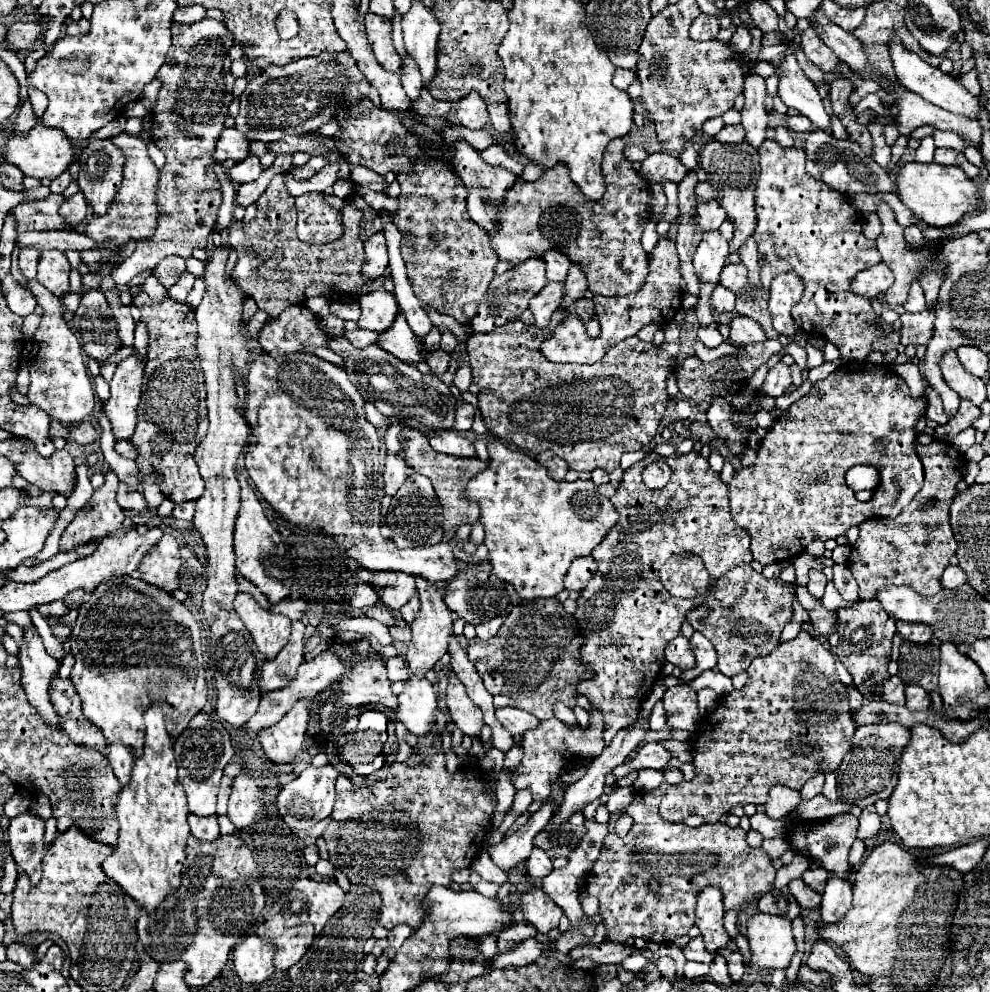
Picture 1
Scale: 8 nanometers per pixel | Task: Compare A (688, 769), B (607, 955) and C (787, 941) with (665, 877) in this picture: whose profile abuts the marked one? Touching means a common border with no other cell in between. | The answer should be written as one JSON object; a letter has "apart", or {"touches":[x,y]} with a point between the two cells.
{"A":{"touches":[679,770]},"B":{"touches":[614,941]},"C":{"touches":[747,920]}}

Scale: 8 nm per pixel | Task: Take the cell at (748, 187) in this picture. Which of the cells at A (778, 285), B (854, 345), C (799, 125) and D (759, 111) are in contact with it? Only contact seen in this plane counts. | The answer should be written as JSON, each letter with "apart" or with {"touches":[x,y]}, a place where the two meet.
{"A":"apart","B":{"touches":[754,191]},"C":"apart","D":{"touches":[750,144]}}

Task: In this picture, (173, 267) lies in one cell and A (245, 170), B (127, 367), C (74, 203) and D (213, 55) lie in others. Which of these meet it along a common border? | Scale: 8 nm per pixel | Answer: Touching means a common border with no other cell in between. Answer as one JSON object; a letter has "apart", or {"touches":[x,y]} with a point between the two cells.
{"A":"apart","B":"apart","C":"apart","D":{"touches":[166,257]}}

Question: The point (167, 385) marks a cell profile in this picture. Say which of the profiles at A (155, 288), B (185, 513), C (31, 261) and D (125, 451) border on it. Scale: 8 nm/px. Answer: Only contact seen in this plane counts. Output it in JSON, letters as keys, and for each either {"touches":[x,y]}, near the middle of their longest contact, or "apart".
{"A":{"touches":[150,297]},"B":{"touches":[185,500]},"C":"apart","D":{"touches":[134,446]}}

